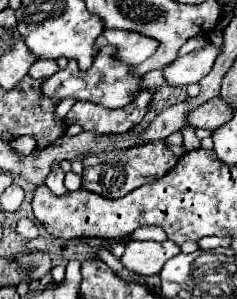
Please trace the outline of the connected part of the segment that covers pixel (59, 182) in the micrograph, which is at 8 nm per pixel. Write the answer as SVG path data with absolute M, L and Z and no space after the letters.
M54 167L54 171L50 173L50 179L46 179L46 185L50 187L50 191L54 195L62 195L68 193L68 189L64 187L64 171L60 167Z

